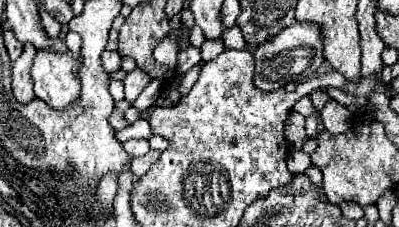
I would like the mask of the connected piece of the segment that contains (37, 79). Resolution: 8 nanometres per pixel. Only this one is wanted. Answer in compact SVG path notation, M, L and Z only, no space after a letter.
M67 31L67 47L69 47L69 51L65 55L39 51L37 57L35 57L33 69L31 69L31 77L33 77L33 83L35 83L35 97L43 99L53 109L71 107L71 103L75 103L81 95L81 81L79 81L79 77L75 77L71 73L75 57L81 51L81 37L75 31Z

